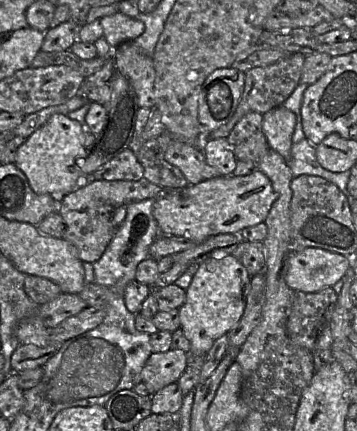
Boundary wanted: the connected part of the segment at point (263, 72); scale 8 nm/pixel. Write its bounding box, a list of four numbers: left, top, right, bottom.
[207,53,305,139]

